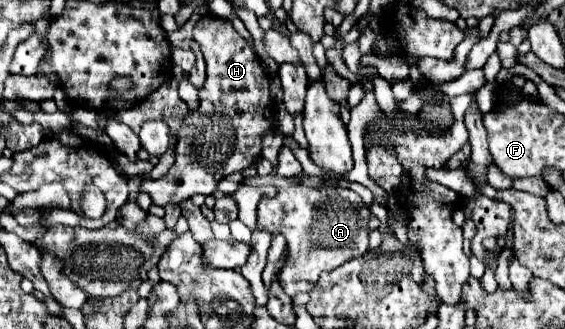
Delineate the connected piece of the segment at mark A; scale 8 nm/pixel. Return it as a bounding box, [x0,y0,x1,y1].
[257,182,371,296]

